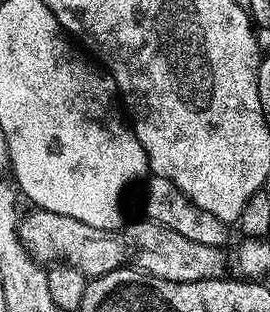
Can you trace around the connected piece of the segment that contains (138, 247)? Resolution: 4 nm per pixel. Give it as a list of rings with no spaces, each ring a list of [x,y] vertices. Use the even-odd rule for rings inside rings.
[[[147,219],[139,220],[129,220],[122,229],[122,240],[127,252],[131,260],[132,257],[136,260],[133,261],[135,268],[150,275],[158,275],[158,279],[170,279],[178,283],[210,281],[225,276],[225,250],[221,246],[194,243],[194,239],[186,239],[184,235],[178,235],[178,231],[170,231],[170,227],[162,223]]]

